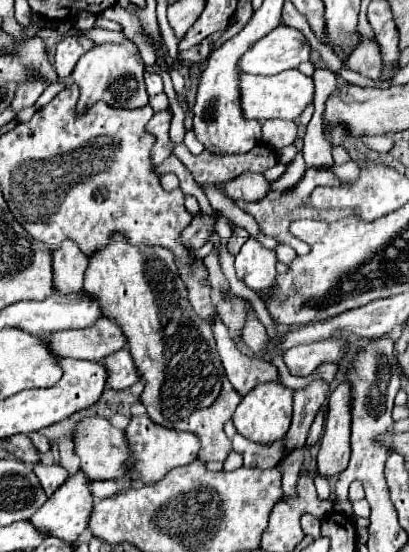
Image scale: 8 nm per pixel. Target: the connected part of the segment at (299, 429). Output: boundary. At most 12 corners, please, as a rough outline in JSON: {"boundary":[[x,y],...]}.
{"boundary":[[324,379],[294,391],[286,451],[304,447],[308,429],[330,395]]}

